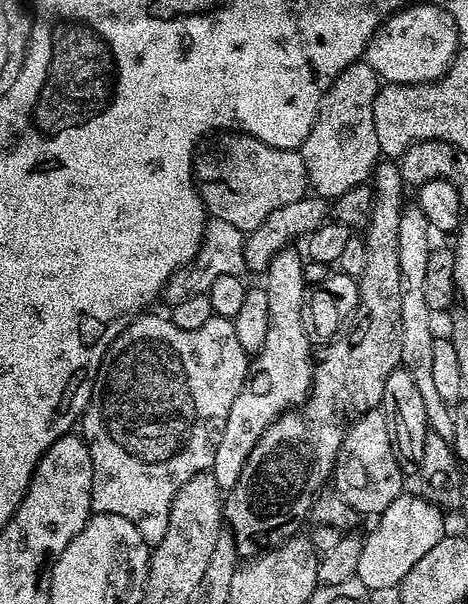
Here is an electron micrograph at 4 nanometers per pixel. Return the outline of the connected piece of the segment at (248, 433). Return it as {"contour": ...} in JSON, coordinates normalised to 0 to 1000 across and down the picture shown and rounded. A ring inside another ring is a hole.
{"contour":[[[613,407],[592,417],[564,452],[564,475],[573,487],[573,555],[564,573],[541,591],[538,614],[528,621],[526,637],[513,646],[496,679],[487,679],[487,699],[479,699],[479,719],[470,719],[470,738],[462,738],[455,785],[466,806],[489,811],[504,805],[513,778],[538,738],[556,732],[564,712],[605,682],[635,677],[654,667],[662,652],[662,634],[671,629],[667,571],[650,553],[650,500],[658,472],[645,452],[647,425]]]}

